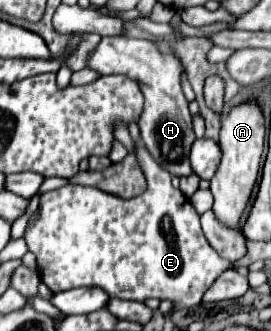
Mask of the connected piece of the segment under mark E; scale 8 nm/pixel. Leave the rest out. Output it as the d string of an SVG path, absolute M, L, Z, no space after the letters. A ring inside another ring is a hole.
M137 144L135 150L141 170L147 178L147 190L133 198L121 198L109 192L103 192L93 186L67 184L63 188L45 192L41 196L39 220L25 230L25 240L29 252L37 256L37 270L47 288L57 294L77 286L99 286L107 290L113 298L137 300L143 302L147 298L169 300L175 310L193 308L201 304L207 288L219 278L231 262L219 258L215 250L205 242L203 230L199 226L199 216L191 202L181 194L181 190L173 188L171 174L163 170L151 154L147 154L143 144Z

